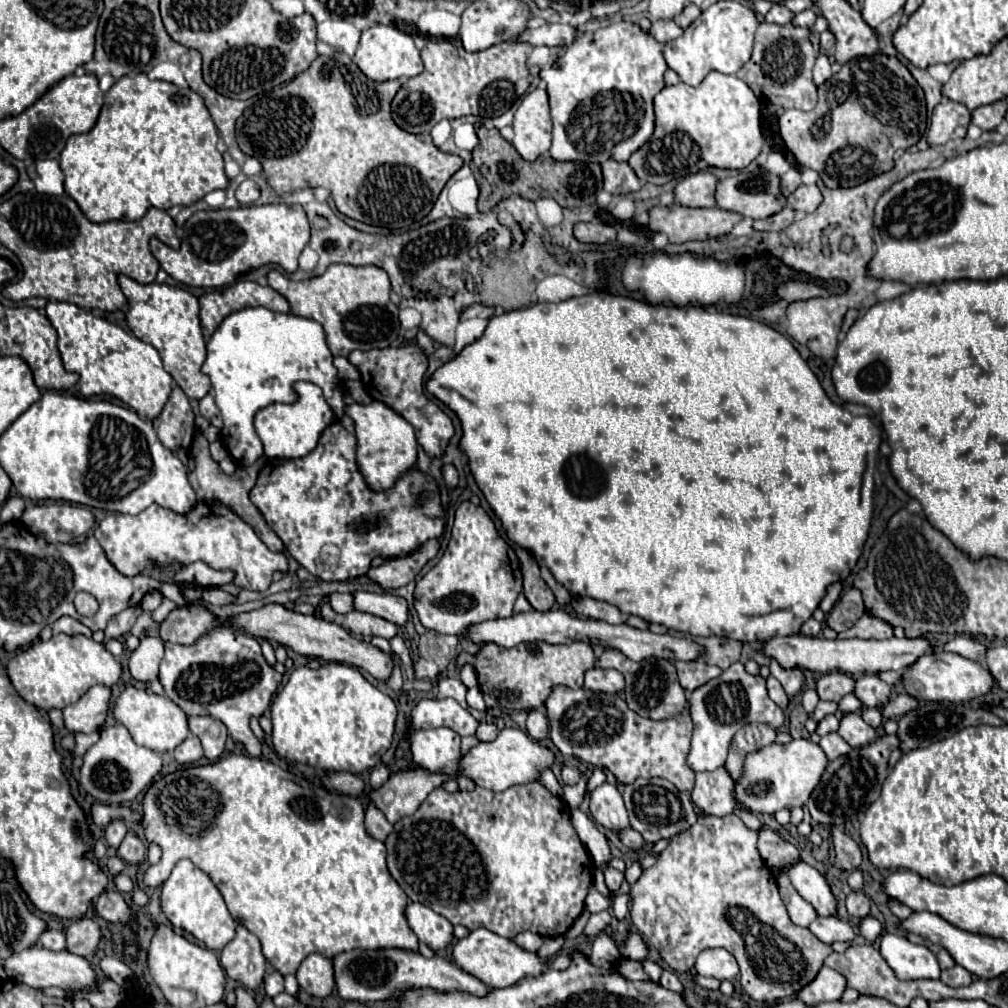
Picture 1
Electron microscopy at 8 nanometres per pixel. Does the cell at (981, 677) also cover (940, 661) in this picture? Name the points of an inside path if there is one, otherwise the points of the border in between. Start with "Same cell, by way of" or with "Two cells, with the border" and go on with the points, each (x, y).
Same cell, by way of (975, 671), (949, 670)

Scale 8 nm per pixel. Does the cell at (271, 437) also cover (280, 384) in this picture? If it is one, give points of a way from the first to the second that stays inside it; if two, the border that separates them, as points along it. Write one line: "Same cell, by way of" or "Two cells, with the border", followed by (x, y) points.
Two cells, with the border (264, 457), (263, 443), (255, 432), (255, 414), (269, 406), (269, 404), (294, 402), (297, 399), (297, 395), (292, 385), (298, 381), (308, 382)

